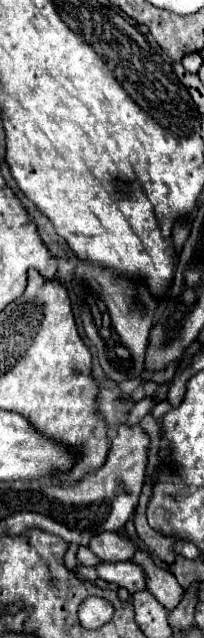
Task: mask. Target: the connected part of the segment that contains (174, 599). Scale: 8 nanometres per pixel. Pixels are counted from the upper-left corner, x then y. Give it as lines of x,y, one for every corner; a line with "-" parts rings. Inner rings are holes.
136,552
132,558
136,564
140,564
146,572
146,588
152,592
152,596
156,596
156,600
170,612
172,608
176,608
182,600
182,586
178,584
178,580
166,572
160,570
146,552

